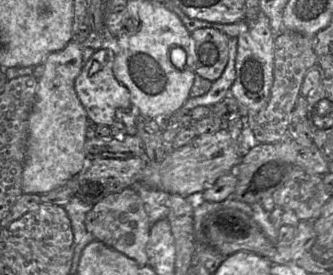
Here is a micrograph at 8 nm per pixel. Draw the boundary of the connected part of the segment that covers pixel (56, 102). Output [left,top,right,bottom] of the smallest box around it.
[21,41,88,195]

